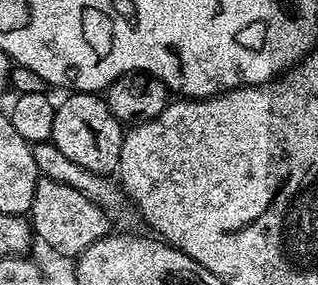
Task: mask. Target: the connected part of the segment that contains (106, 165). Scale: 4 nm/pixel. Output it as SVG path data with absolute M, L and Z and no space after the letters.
M72 92L64 97L63 101L58 101L55 109L50 143L55 144L57 150L61 150L61 154L65 154L65 158L69 158L69 162L77 162L77 166L83 166L85 170L100 174L114 173L119 167L121 158L121 146L125 135L124 125L111 113L106 99L102 95L93 92Z

